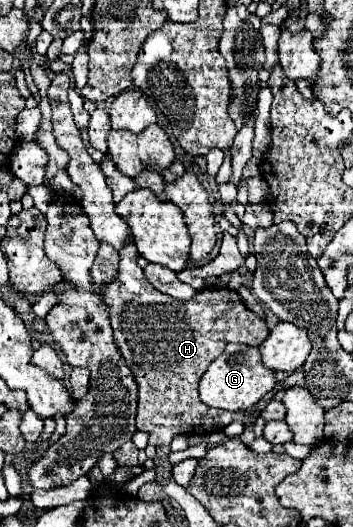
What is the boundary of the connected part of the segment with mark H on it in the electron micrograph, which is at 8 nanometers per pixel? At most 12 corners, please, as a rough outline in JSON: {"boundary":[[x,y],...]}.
{"boundary":[[130,243],[102,287],[138,383],[150,445],[208,435],[244,411],[204,405],[198,381],[266,321],[230,287],[188,301],[146,281]]}

